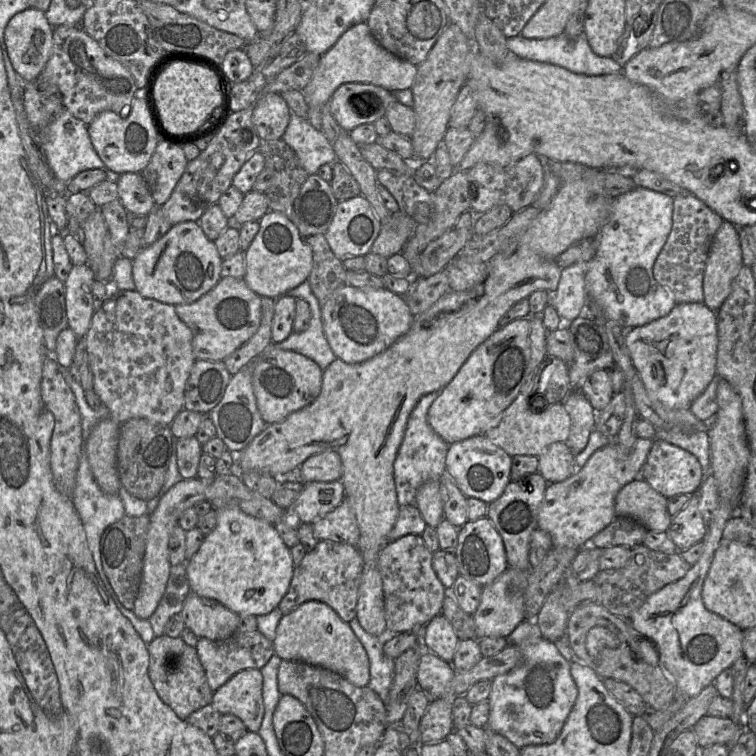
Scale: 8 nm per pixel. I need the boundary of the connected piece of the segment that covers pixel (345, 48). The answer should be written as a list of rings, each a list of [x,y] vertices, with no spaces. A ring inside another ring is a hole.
[[[366,22],[358,23],[345,31],[338,41],[322,55],[311,80],[302,90],[308,105],[308,121],[322,131],[322,110],[335,90],[344,83],[373,84],[391,92],[411,89],[417,74],[417,66],[384,49],[372,36]]]

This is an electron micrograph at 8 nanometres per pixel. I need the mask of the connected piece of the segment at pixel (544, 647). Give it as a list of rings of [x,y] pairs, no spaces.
[[[534,620],[522,621],[507,639],[509,644],[519,645],[523,662],[492,680],[486,728],[506,737],[519,749],[553,743],[578,697],[578,688],[571,675],[571,662],[563,657],[553,641],[540,635]]]

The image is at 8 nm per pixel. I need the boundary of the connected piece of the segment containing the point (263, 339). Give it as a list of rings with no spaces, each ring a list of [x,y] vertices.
[[[261,297],[261,321],[257,331],[247,342],[223,360],[231,375],[252,363],[271,345],[275,300]]]

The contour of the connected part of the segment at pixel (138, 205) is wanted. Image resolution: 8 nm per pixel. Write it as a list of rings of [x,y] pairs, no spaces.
[[[126,172],[117,181],[118,198],[130,215],[148,215],[155,202],[141,173]]]

